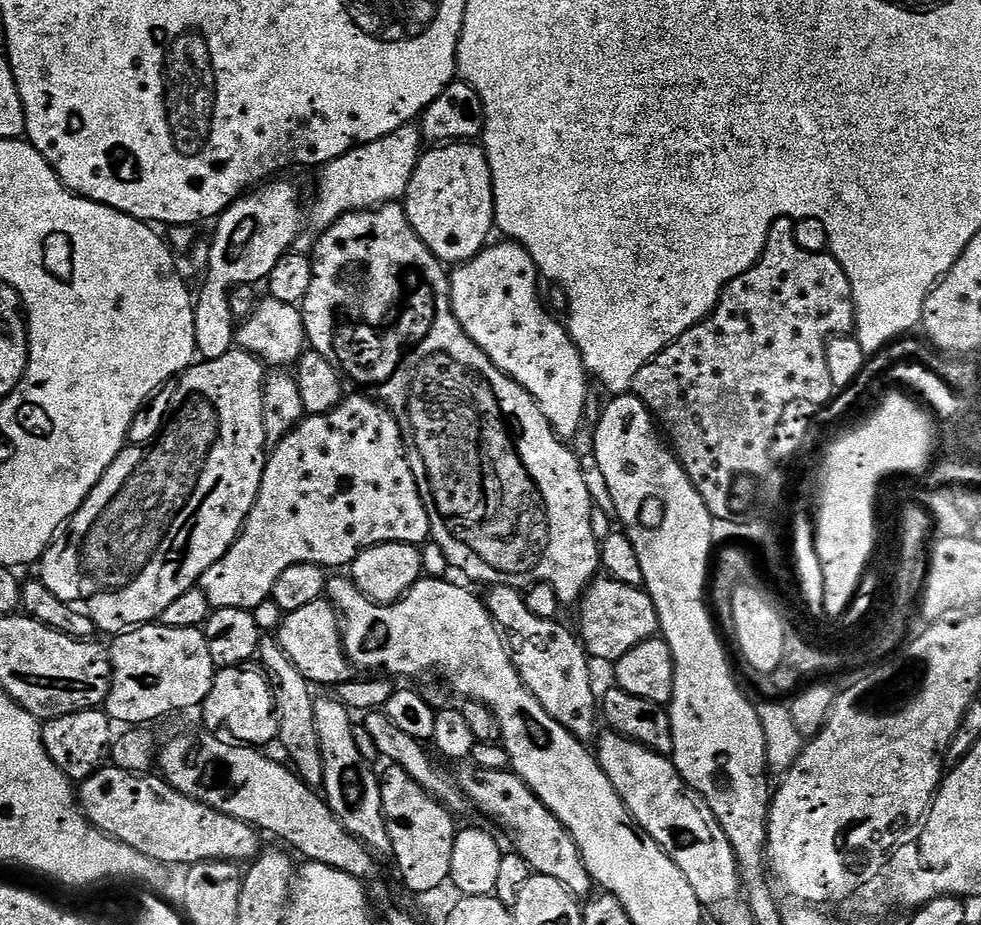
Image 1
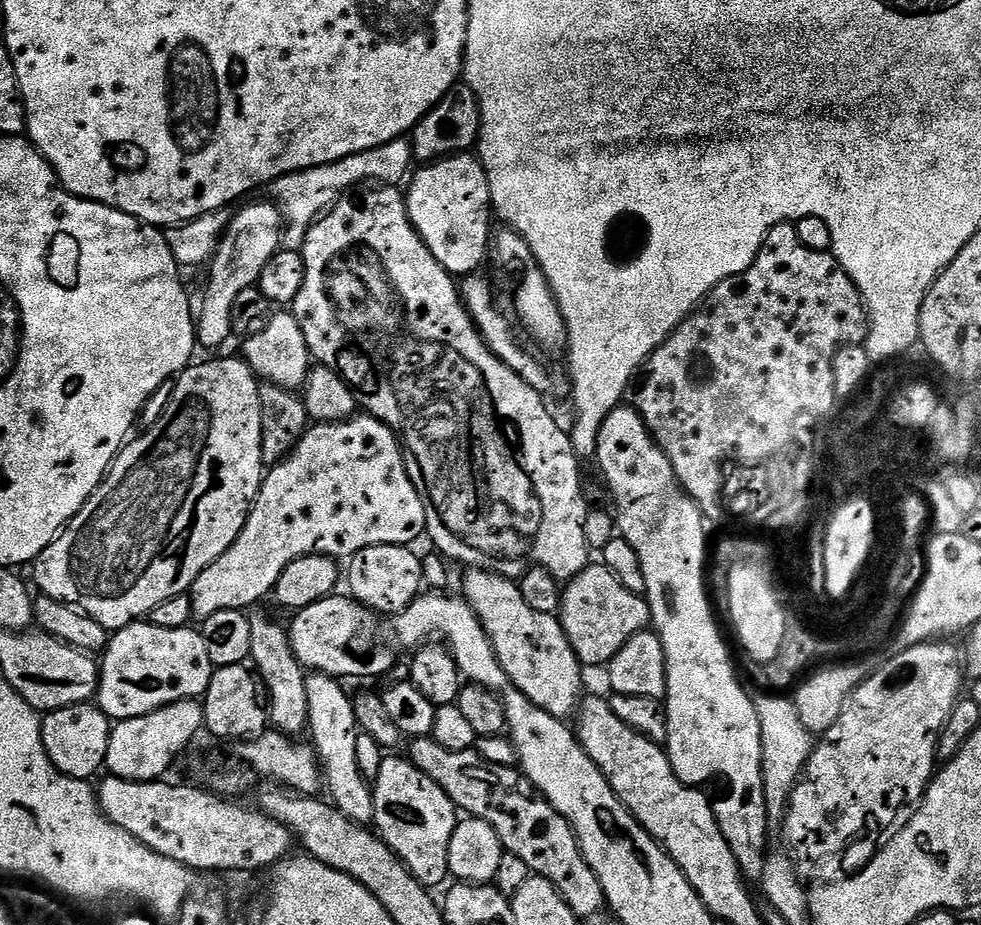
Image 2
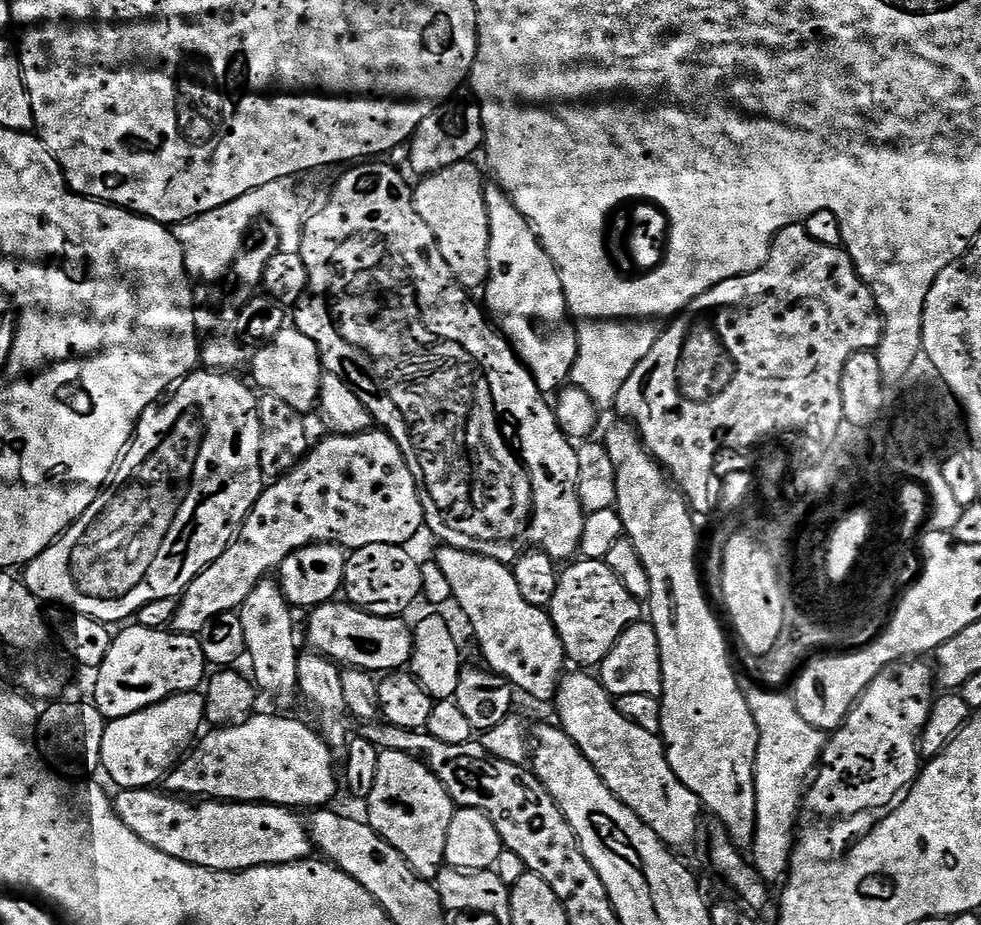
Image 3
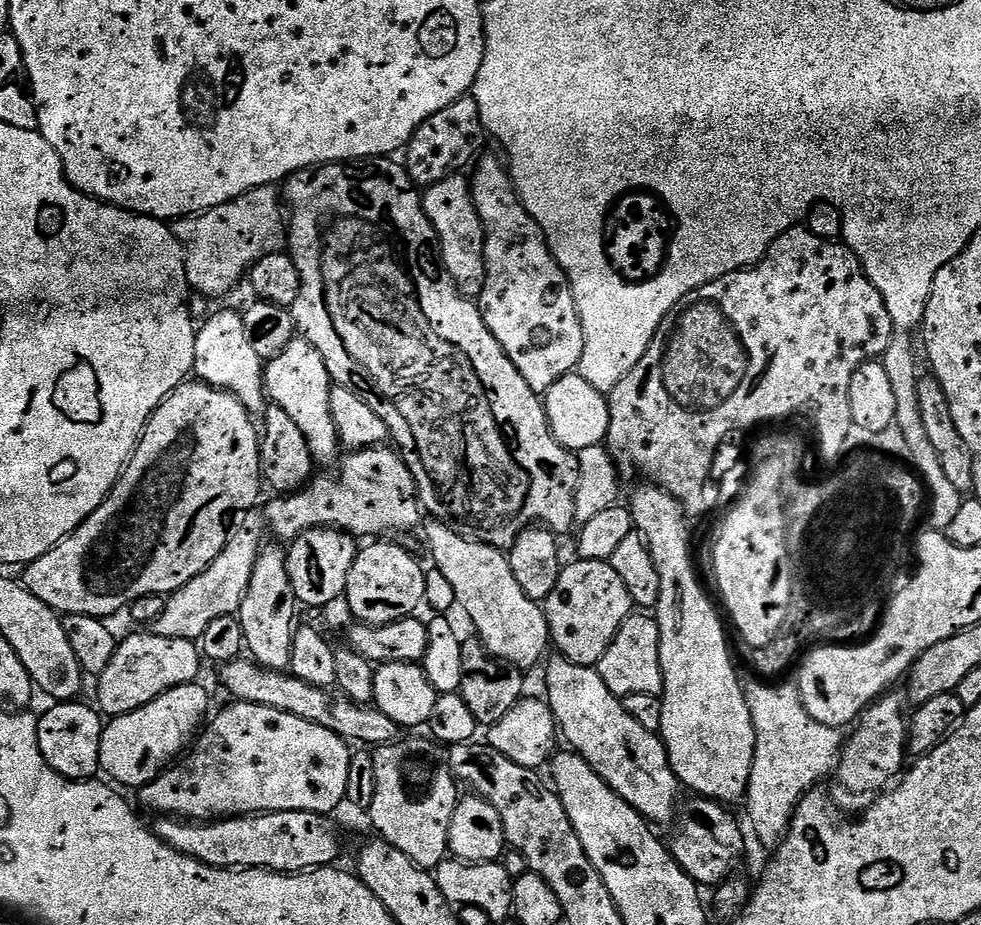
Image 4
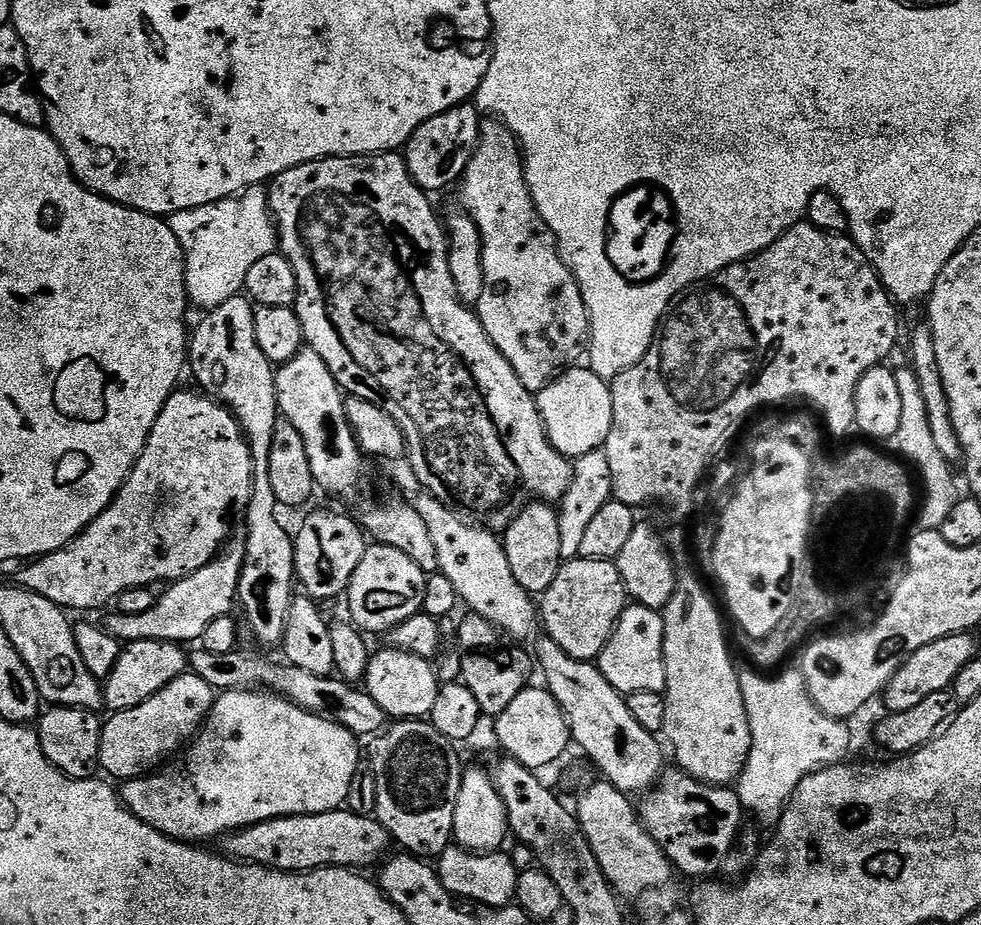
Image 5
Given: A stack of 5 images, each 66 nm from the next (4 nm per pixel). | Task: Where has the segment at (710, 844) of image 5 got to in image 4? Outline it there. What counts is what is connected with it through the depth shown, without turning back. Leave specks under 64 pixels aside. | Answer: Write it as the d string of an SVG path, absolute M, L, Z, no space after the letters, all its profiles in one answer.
M688 798L682 804L682 815L675 821L676 833L670 839L672 856L680 864L680 869L696 881L697 885L712 884L719 886L733 875L732 860L740 856L740 847L744 844L744 836L740 833L740 824L731 807L719 800L707 798Z

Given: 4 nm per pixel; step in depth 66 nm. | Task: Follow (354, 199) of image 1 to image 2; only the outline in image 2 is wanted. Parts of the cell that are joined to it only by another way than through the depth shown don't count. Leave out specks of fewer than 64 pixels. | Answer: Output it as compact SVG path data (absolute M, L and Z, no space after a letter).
M401 138L378 146L374 150L359 152L317 168L307 168L305 172L297 172L275 181L274 189L276 188L277 194L280 195L279 203L282 205L283 215L290 221L286 228L287 239L289 236L296 243L293 245L303 245L309 225L325 215L341 196L355 189L352 188L355 184L360 184L363 180L372 180L368 182L379 182L384 186L399 185L399 180L404 175L404 179L409 175L413 164L412 145L407 139Z

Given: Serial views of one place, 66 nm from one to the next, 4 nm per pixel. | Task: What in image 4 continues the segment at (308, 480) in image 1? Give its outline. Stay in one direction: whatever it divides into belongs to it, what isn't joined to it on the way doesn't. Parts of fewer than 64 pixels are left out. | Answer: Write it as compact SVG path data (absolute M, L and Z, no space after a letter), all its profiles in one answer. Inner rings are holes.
M381 446L352 450L347 455L339 461L339 464L341 463L340 476L313 475L310 483L300 491L272 498L276 500L263 505L263 508L265 507L264 520L268 523L269 530L276 532L278 539L291 542L308 528L339 528L340 531L357 538L363 538L363 536L384 538L387 537L384 536L387 532L392 532L395 528L412 528L416 523L417 525L421 523L422 505L418 499L416 483L399 451L388 446ZM240 532L237 536L236 533L229 535L222 554L218 554L218 558L214 558L214 562L210 562L210 566L206 566L206 570L202 570L202 574L198 574L193 580L186 582L186 586L182 586L165 599L162 614L158 614L158 618L153 620L150 625L151 631L155 635L166 638L182 638L196 642L199 641L202 634L206 634L206 626L210 626L210 622L214 622L214 618L236 616L239 613L242 598L246 594L246 586L250 586L250 574L254 574L254 562L260 557L261 551L262 543L260 544L258 533Z

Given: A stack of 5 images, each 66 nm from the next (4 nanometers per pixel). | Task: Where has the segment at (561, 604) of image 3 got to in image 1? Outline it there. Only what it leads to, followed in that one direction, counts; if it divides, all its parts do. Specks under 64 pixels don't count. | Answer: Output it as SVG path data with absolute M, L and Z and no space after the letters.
M607 574L593 580L592 587L583 597L579 608L578 635L585 652L593 661L621 660L626 654L630 654L630 650L634 650L634 646L653 639L660 631L658 610L648 591L644 588L626 586L626 582L618 582Z

